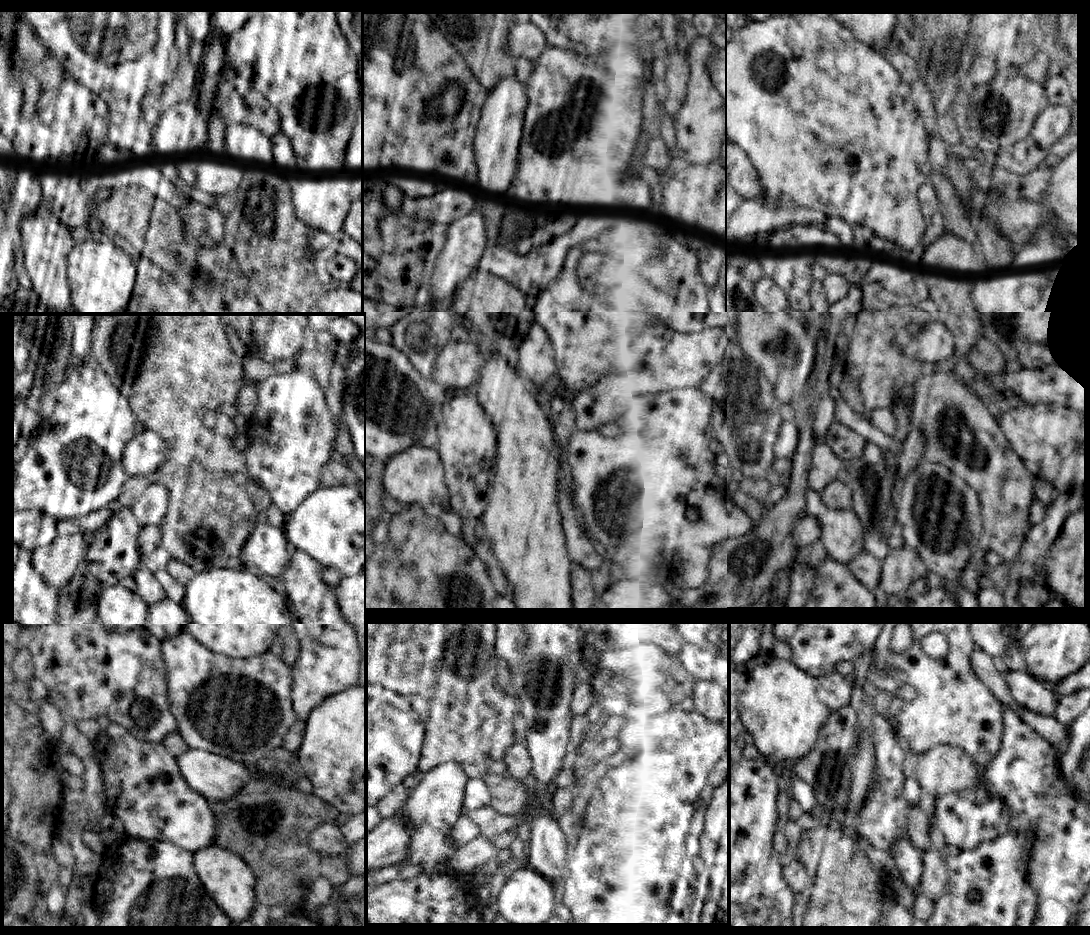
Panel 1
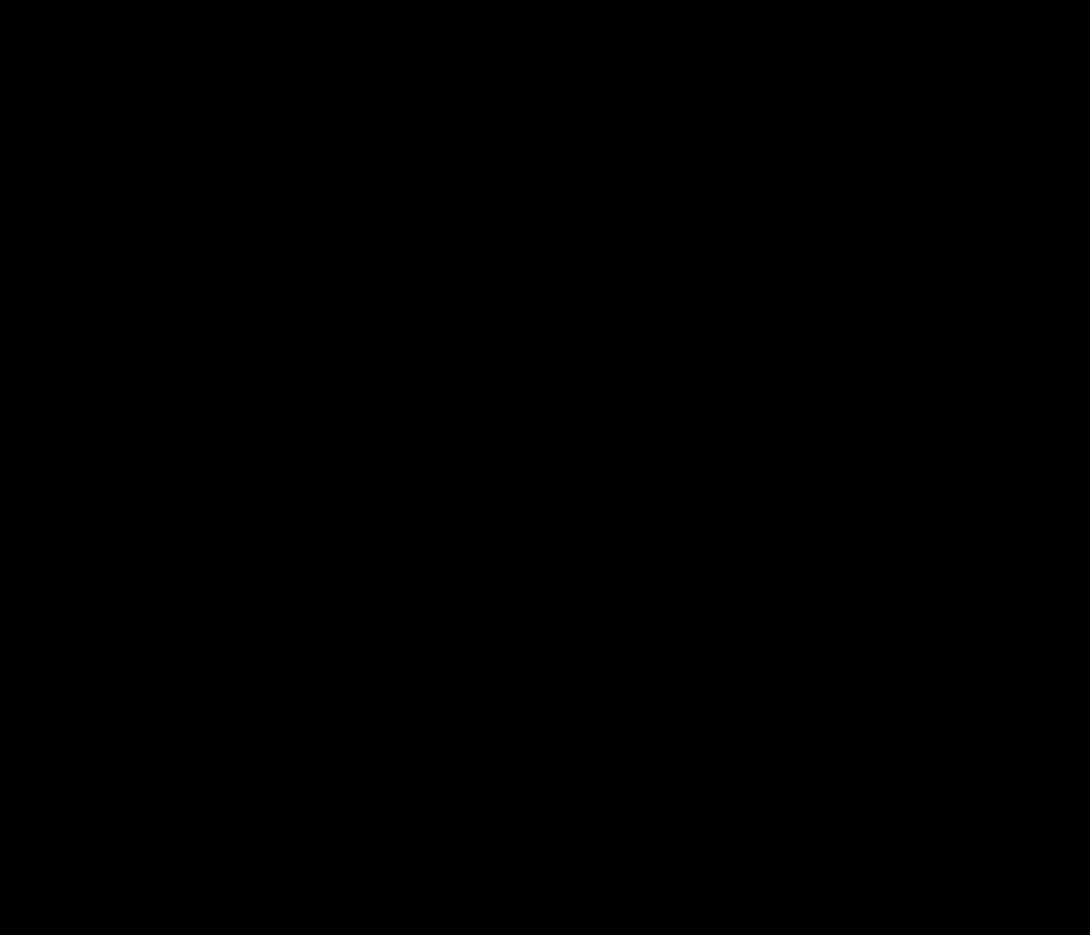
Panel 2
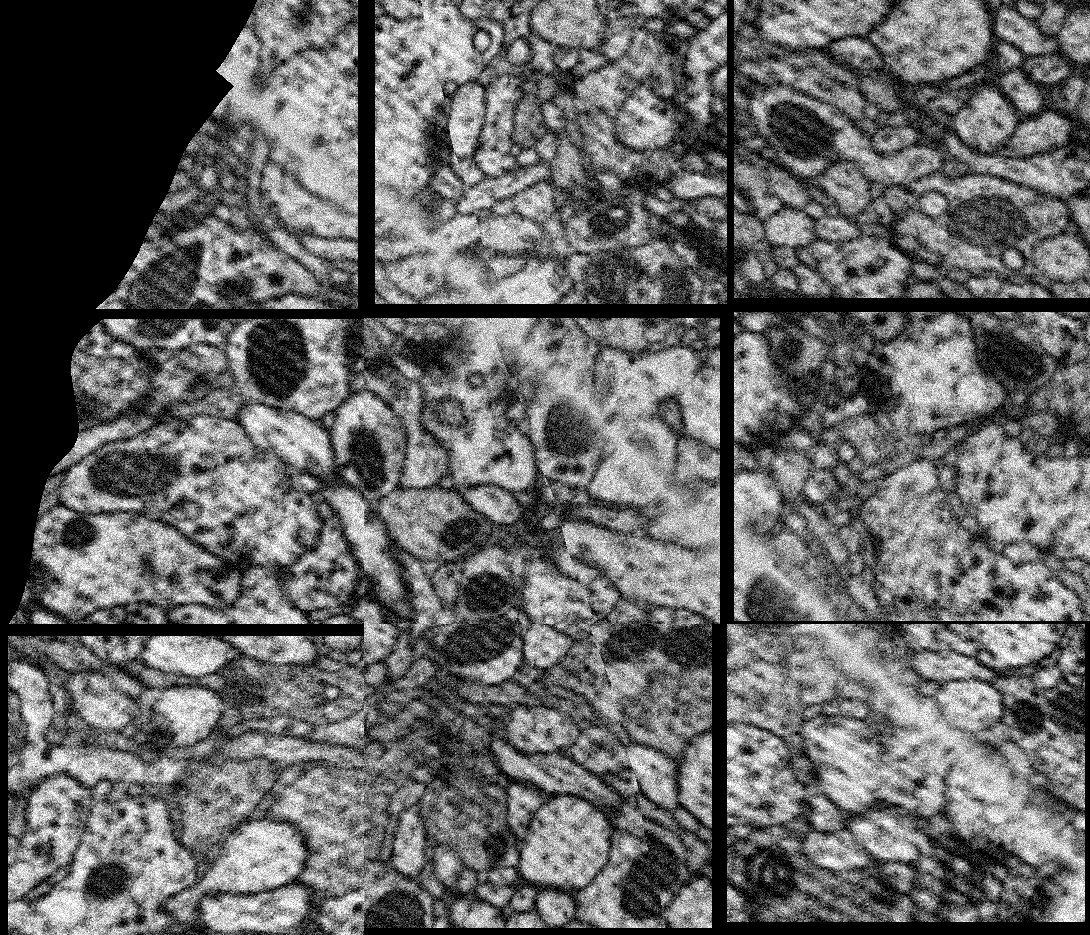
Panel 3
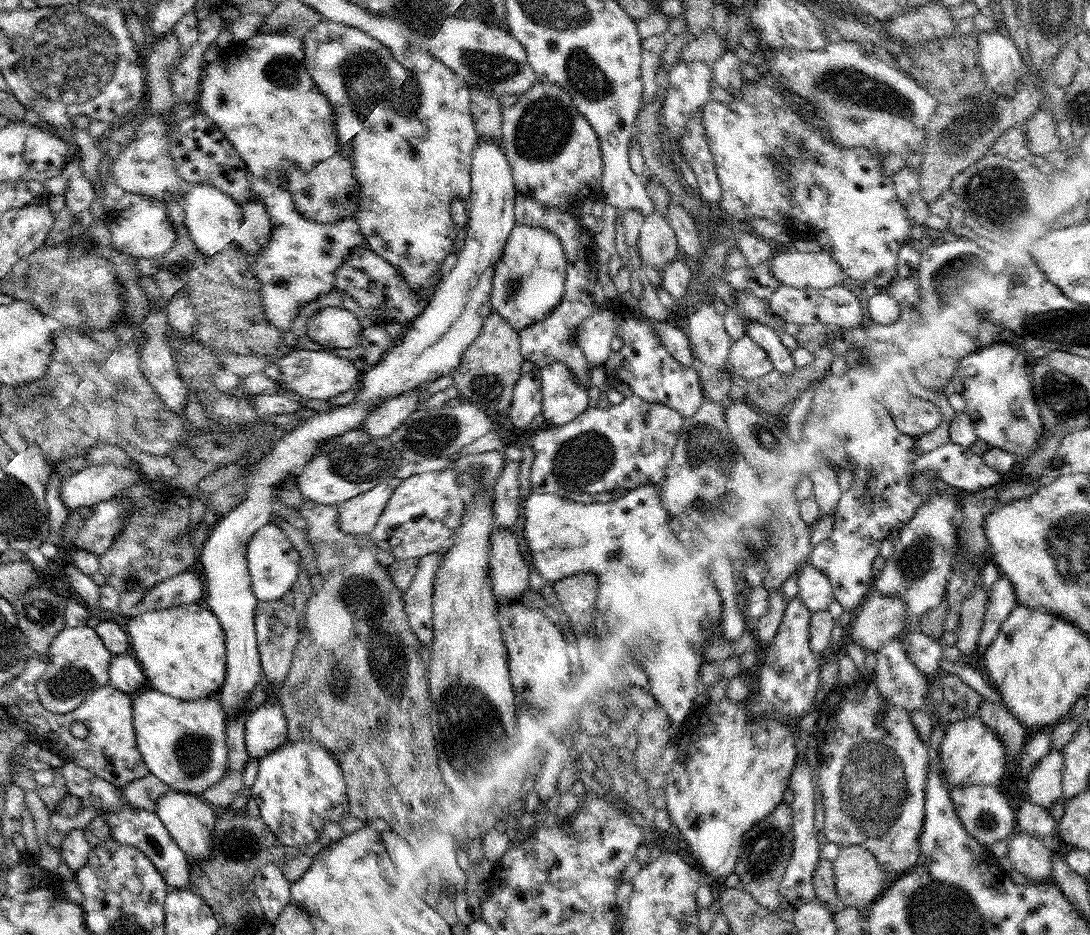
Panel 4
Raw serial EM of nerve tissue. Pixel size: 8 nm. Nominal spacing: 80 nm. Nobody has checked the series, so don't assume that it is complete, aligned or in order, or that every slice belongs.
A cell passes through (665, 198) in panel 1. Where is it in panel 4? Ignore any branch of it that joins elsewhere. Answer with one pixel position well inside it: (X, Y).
(658, 245)

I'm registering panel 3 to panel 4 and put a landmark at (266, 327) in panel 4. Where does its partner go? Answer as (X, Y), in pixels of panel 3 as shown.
(334, 677)

